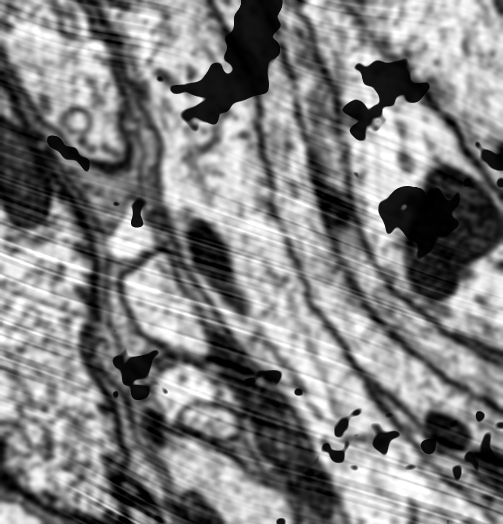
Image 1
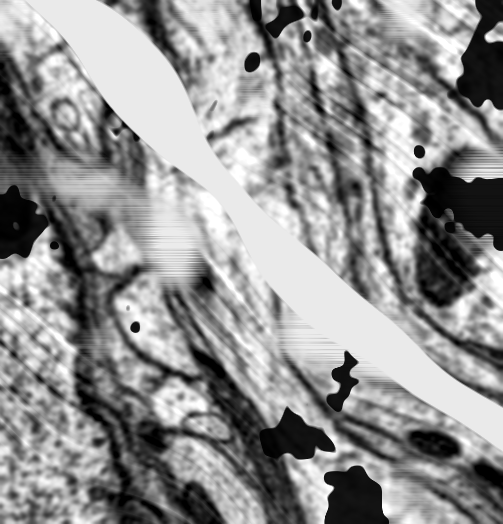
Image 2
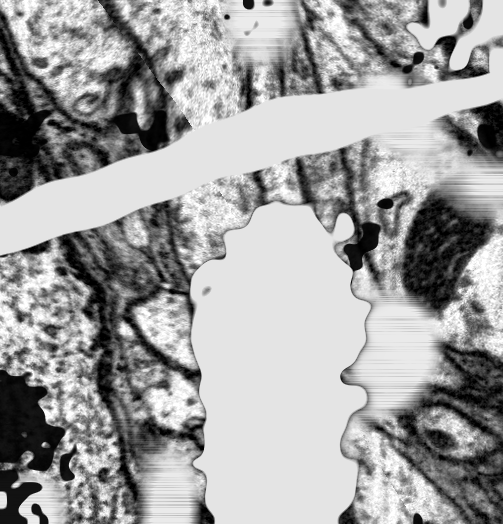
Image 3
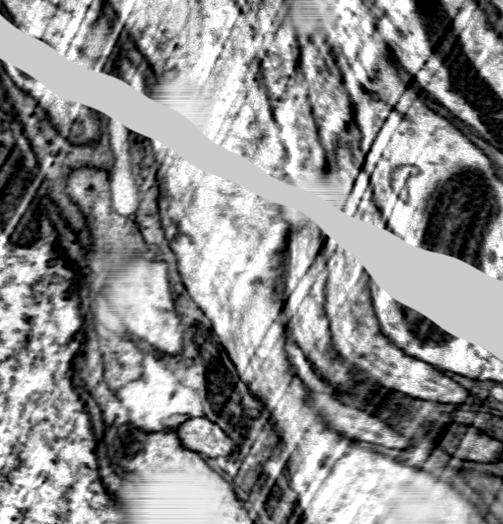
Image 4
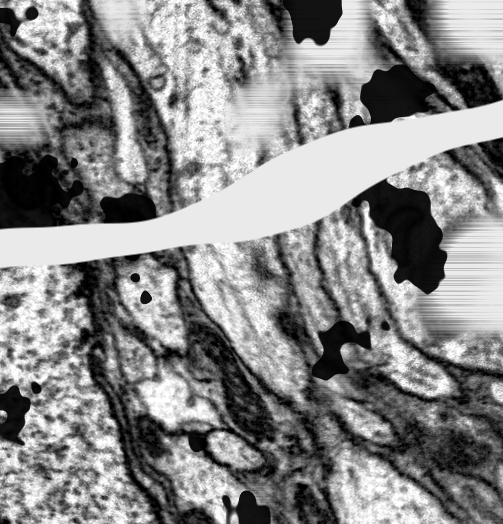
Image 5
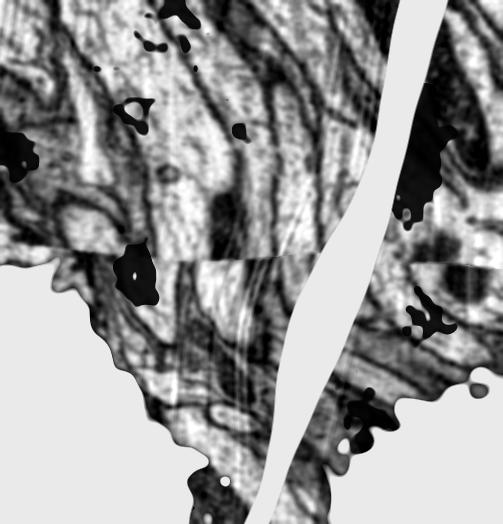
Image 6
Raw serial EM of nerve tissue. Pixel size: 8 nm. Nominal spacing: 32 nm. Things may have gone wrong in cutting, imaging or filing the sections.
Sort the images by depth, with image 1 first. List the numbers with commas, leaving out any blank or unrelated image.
1, 2, 3, 4, 5, 6

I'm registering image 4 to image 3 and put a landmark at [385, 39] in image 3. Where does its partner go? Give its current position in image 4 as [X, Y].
[398, 47]

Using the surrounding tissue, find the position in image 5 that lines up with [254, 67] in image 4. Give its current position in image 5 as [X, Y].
[241, 75]

